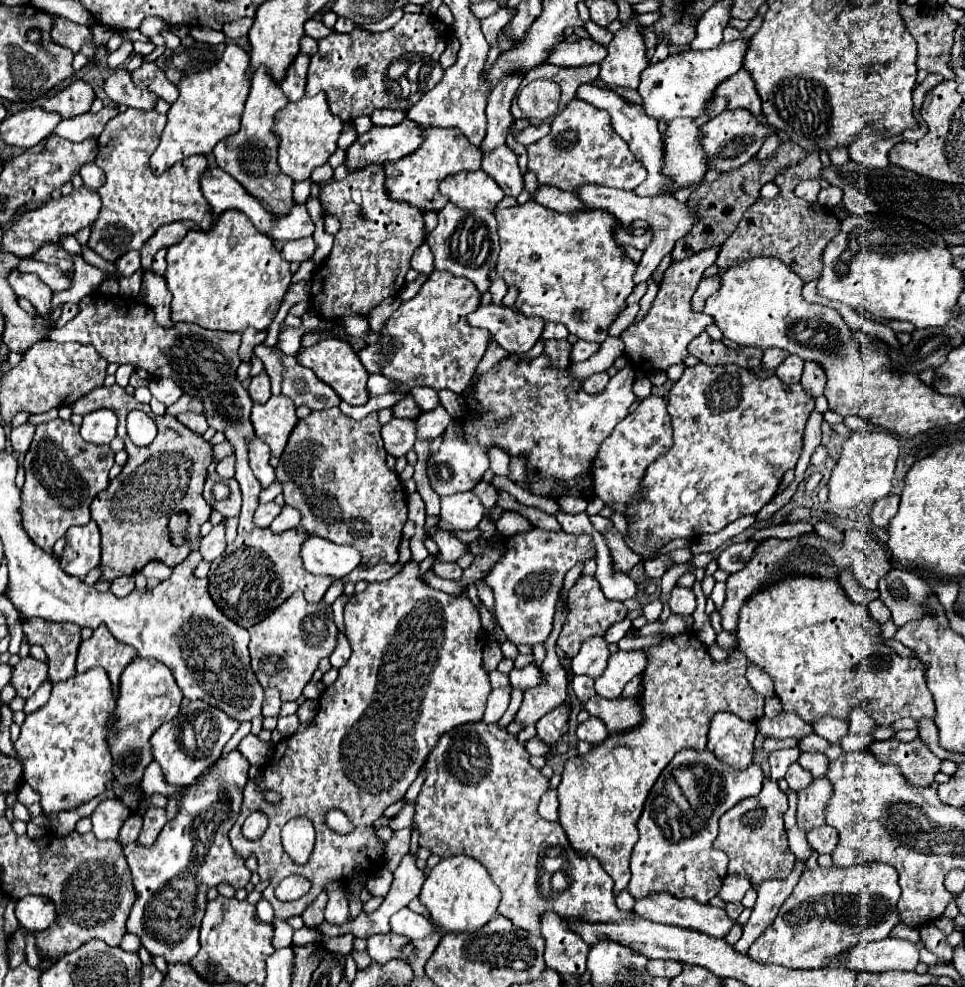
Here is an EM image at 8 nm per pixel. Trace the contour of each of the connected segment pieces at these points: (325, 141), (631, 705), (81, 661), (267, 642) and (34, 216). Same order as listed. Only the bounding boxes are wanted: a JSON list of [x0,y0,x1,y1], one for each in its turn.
[[273,95,343,181],[583,695,643,735],[77,625,135,695],[249,593,337,701],[1,187,101,259]]

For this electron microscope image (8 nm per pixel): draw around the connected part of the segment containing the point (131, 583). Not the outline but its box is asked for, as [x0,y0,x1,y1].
[110,575,135,597]

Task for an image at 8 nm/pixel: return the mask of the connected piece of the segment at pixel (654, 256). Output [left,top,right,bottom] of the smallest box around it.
[577,185,697,283]

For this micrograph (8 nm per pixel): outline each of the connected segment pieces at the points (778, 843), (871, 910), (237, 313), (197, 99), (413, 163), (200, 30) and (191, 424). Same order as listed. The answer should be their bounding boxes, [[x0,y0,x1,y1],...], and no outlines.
[[715,779,795,883],[747,863,901,969],[165,209,291,333],[151,45,251,175],[383,127,481,213],[189,25,226,45],[175,413,207,435]]

